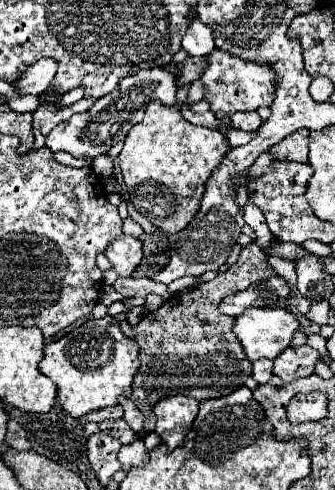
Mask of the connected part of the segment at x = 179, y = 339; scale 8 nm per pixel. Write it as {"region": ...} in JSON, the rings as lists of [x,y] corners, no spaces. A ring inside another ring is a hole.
{"region":[[[252,242],[252,244],[242,248],[238,262],[230,270],[218,274],[212,282],[198,284],[186,296],[176,296],[176,298],[164,302],[156,312],[148,312],[146,316],[142,316],[142,320],[136,326],[132,326],[128,320],[120,322],[120,330],[128,338],[136,340],[138,346],[140,346],[140,370],[134,376],[130,398],[136,402],[136,406],[144,414],[144,430],[154,430],[154,420],[152,420],[154,412],[152,412],[152,408],[162,398],[168,398],[168,396],[174,396],[174,394],[192,396],[196,400],[222,398],[222,396],[228,396],[228,394],[232,394],[232,392],[236,392],[238,388],[244,386],[246,378],[252,372],[252,362],[246,358],[238,338],[232,332],[234,318],[224,316],[222,312],[218,312],[216,306],[222,302],[224,296],[234,294],[238,290],[246,290],[252,282],[262,282],[262,280],[272,278],[272,276],[276,276],[276,274],[274,274],[274,268],[268,266],[268,256]]]}

